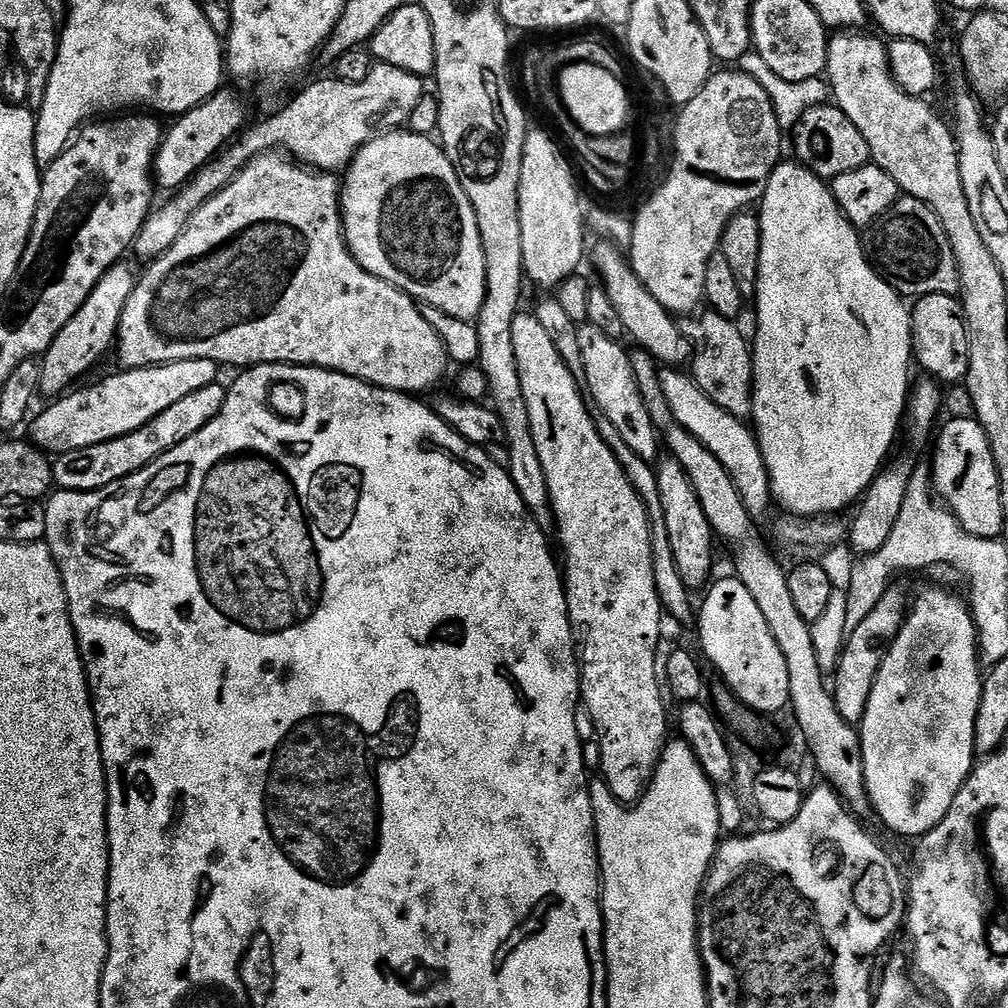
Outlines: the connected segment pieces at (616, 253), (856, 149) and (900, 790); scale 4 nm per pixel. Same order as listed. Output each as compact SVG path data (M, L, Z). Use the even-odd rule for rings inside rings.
M611 242L597 243L596 253L591 253L590 260L596 263L600 271L602 287L614 305L614 310L622 318L622 326L627 339L636 343L637 349L646 351L656 359L660 366L684 366L691 361L692 347L687 338L684 337L683 327L675 324L673 313L666 311L662 302L642 286L638 274L634 274L629 257L621 249Z
M827 102L806 110L790 129L792 148L796 151L795 159L811 168L812 173L825 182L838 178L838 174L850 174L850 170L858 170L872 163L870 146L866 146L866 138L858 131L858 126L842 114L835 103Z
M924 588L917 594L916 600L914 596L910 604L910 611L904 617L904 625L900 628L900 633L896 636L892 649L883 659L882 666L879 667L874 688L867 700L866 714L860 723L860 749L863 754L864 781L867 786L869 803L885 826L900 836L919 838L933 829L949 813L958 790L964 784L965 778L972 772L976 762L974 726L977 724L978 706L981 705L981 686L984 676L977 646L976 623L972 621L969 605L961 597L960 600L954 593L947 592L944 588Z

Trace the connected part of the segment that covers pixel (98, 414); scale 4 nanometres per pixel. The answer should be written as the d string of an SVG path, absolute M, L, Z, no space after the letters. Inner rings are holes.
M206 358L156 364L153 368L116 370L113 376L108 376L105 380L90 385L89 388L77 387L53 399L49 403L52 404L49 408L42 409L40 413L37 411L30 420L31 443L41 452L58 457L70 450L82 450L86 446L98 446L98 442L110 442L114 438L122 438L146 426L150 418L158 418L158 414L174 406L174 402L194 394L194 390L202 390L202 386L217 383L216 372L218 372L217 364Z

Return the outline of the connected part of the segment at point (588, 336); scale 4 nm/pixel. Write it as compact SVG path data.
M587 322L579 325L577 332L578 343L582 346L582 366L586 366L586 392L590 400L592 395L591 403L602 410L606 418L610 418L622 442L626 442L626 446L630 446L638 458L655 461L662 452L662 437L650 418L650 410L646 410L646 402L642 402L629 349L624 349L625 345L621 341L606 338L598 326Z

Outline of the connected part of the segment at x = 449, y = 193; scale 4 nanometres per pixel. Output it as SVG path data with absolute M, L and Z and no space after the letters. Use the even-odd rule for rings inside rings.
M407 130L381 132L373 140L367 140L356 151L344 174L340 193L340 214L344 221L344 240L348 243L353 258L367 272L390 282L395 288L402 289L407 296L420 304L438 306L438 310L446 310L446 314L454 314L454 318L475 321L480 315L482 302L486 298L486 258L482 250L482 238L478 234L478 218L474 214L474 206L470 198L466 198L466 190L462 190L462 182L458 182L458 174L454 174L454 166L450 158L446 158L443 147L435 139L419 136Z

